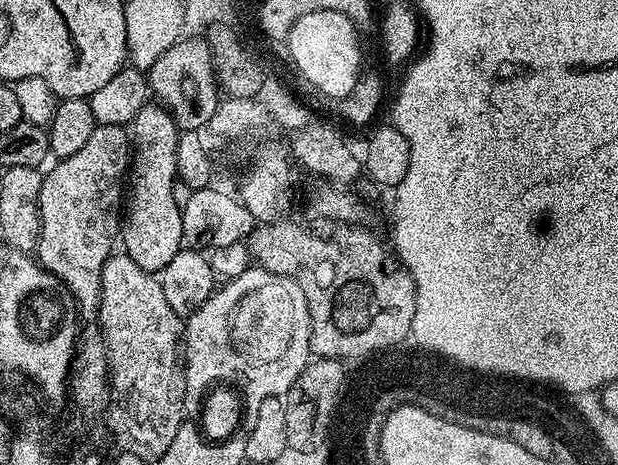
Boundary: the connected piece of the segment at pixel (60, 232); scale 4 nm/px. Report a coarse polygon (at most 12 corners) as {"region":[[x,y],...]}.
{"region":[[127,128],[43,174],[38,263],[83,322],[119,232]]}

